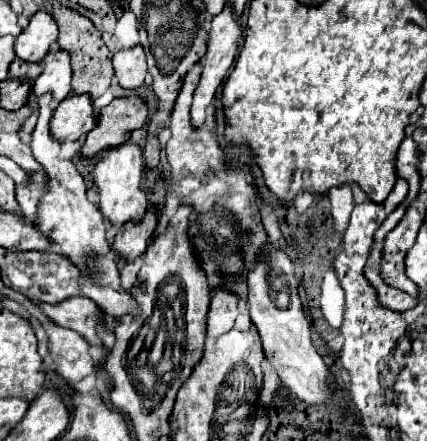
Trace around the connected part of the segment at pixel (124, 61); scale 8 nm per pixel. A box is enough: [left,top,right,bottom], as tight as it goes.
[113,44,147,88]

